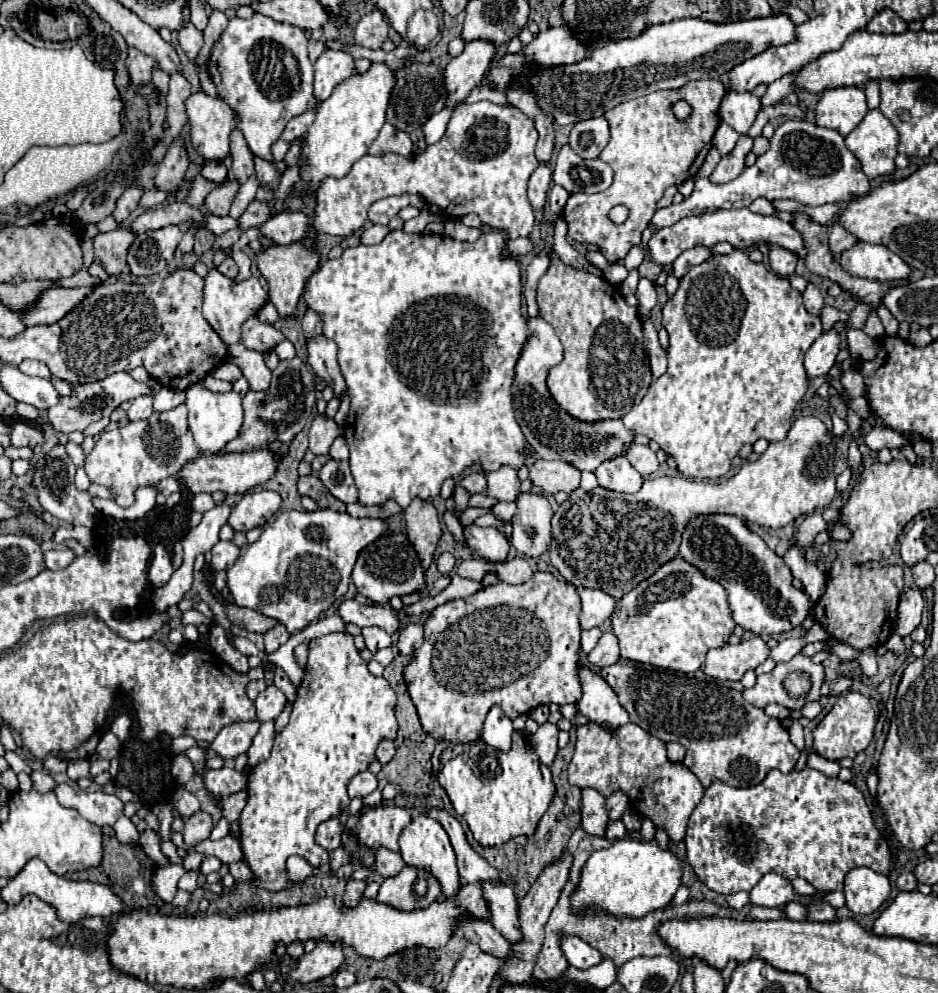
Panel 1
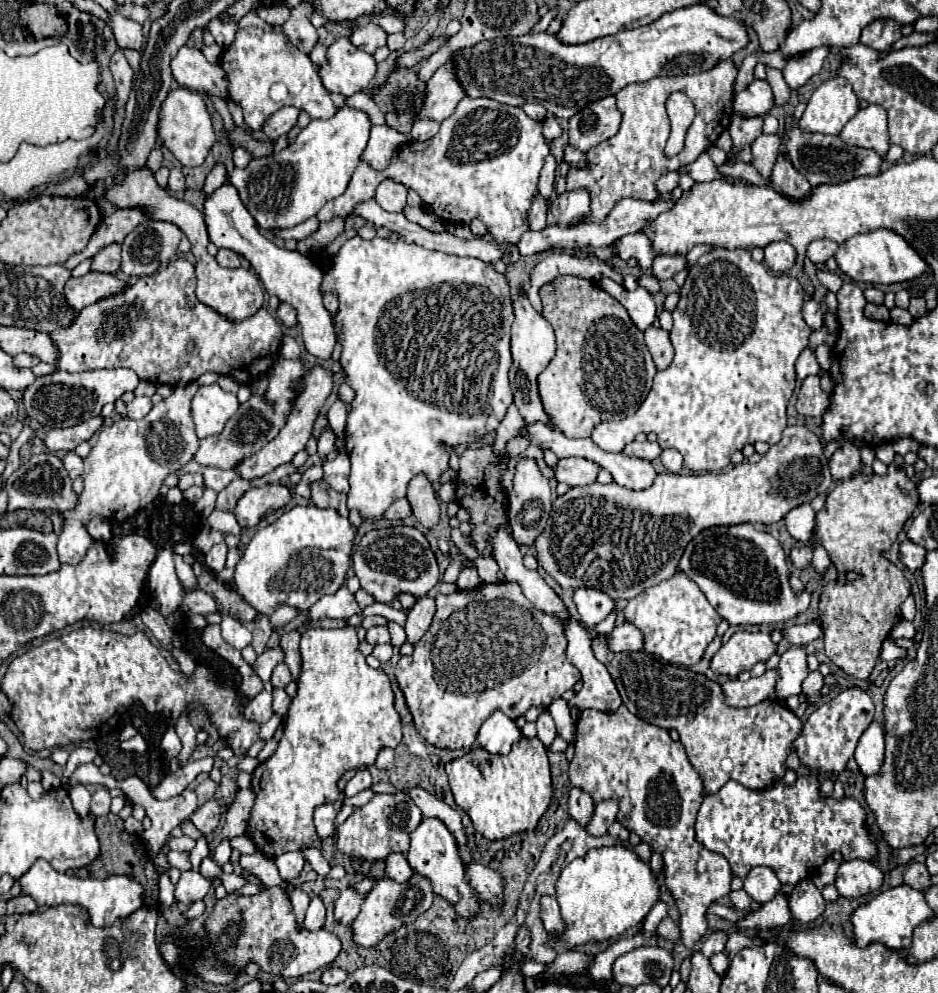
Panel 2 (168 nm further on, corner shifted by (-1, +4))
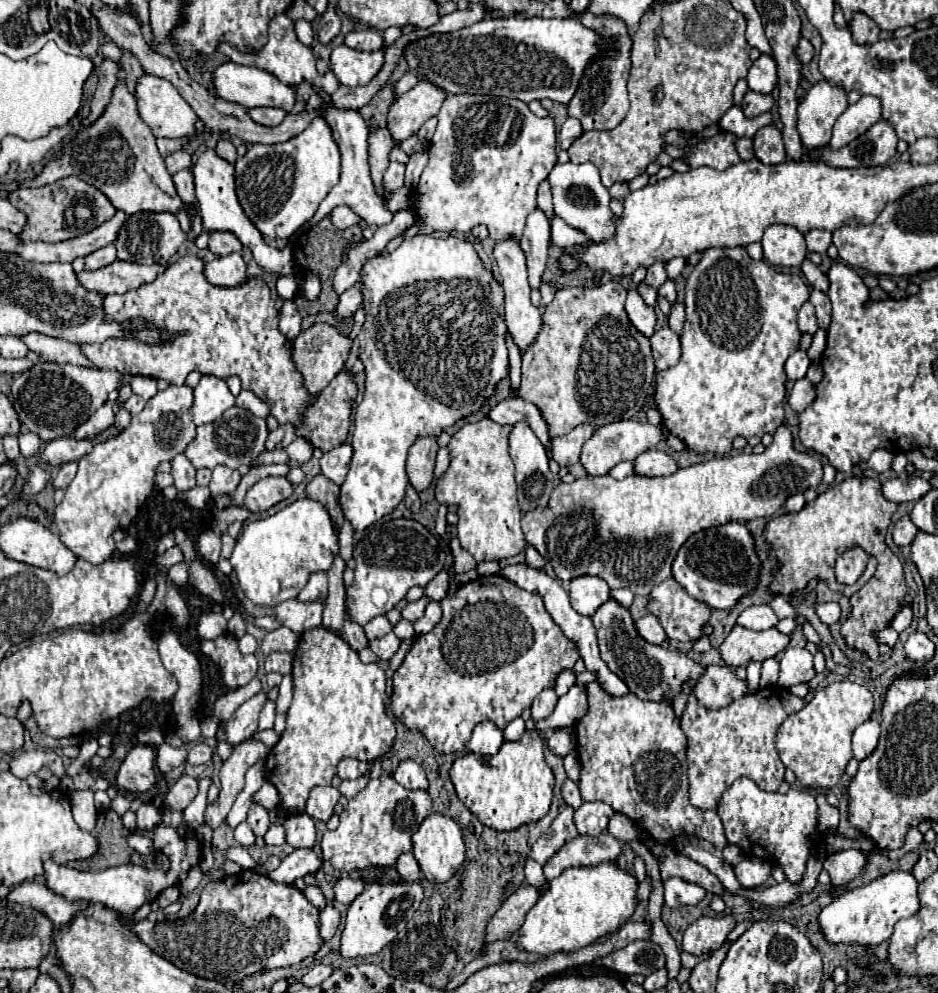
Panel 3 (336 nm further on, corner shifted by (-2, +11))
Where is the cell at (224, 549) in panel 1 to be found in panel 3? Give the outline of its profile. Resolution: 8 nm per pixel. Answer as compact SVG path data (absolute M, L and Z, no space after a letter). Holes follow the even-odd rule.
M204 531L198 537L198 553L212 565L218 563L220 557L220 535L216 535L214 531Z

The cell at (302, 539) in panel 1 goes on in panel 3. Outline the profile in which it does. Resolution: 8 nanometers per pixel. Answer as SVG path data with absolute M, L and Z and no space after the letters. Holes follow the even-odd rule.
M296 499L278 513L244 525L244 531L236 539L236 547L230 555L230 563L240 581L240 586L235 588L235 592L240 589L237 599L244 608L244 600L248 599L254 605L268 605L264 607L270 610L272 603L277 605L296 599L308 581L308 575L318 569L330 569L336 555L338 537L328 511L318 501Z

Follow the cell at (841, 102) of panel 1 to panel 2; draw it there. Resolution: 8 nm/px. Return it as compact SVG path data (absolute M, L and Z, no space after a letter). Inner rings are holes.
M835 76L823 82L807 102L805 114L799 120L803 130L821 134L839 134L843 126L859 112L859 98L851 84Z

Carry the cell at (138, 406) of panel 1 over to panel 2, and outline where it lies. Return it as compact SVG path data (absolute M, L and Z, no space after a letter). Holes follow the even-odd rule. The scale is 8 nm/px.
M135 398L133 402L127 404L127 416L133 418L133 420L139 420L139 418L149 414L151 406L153 406L151 398Z

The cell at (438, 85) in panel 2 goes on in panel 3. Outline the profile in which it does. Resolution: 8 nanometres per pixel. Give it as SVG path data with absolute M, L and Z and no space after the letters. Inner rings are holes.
M420 81L414 89L398 97L388 111L388 131L394 143L402 143L404 139L416 135L422 123L438 113L444 99L446 91L432 87L428 81Z

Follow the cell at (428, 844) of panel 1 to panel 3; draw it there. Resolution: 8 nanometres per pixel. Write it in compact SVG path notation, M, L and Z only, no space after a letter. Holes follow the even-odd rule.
M432 813L430 817L424 819L420 829L412 835L414 843L414 857L420 863L420 869L424 877L430 883L444 883L448 881L464 863L464 841L462 841L462 831L460 827L446 815Z

